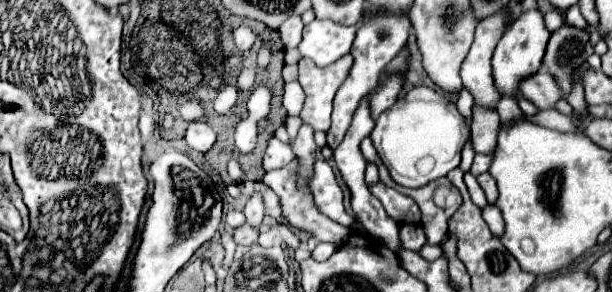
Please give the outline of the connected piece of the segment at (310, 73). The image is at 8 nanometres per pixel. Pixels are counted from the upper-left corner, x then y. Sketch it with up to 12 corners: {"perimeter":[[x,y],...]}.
{"perimeter":[[353,57],[329,67],[299,61],[301,119],[329,131],[333,97]]}

